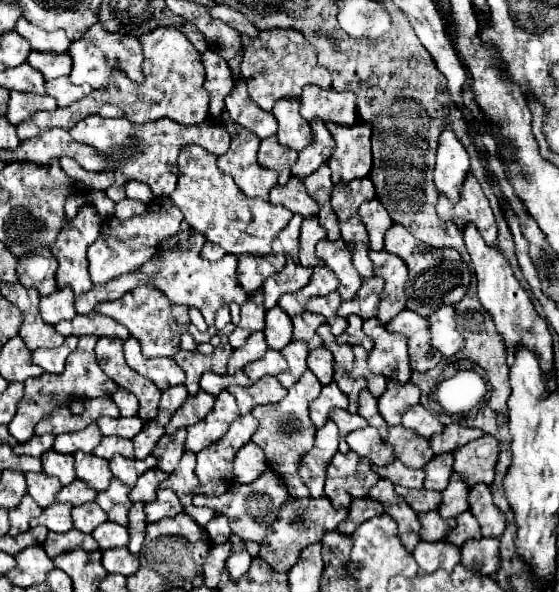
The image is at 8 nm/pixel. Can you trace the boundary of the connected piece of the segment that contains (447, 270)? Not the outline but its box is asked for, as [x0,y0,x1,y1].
[384,224,470,318]

